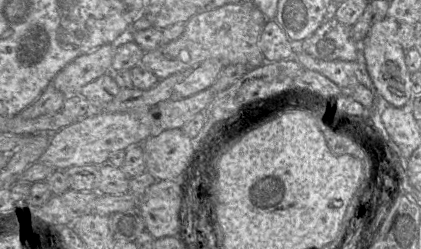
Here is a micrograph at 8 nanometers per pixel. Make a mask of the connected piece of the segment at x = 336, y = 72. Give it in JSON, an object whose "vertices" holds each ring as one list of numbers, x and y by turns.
{"vertices":[[297,46,293,58,305,69,318,72,334,82,342,91,352,91,360,83,373,92,374,96,378,97,376,88,367,71,361,46,359,46,358,58,353,62,319,60,299,50]]}

